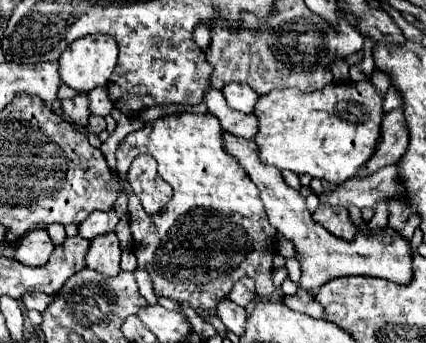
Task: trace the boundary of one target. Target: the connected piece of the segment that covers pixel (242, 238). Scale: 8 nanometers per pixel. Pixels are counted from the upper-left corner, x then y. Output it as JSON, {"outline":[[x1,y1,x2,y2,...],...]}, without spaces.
{"outline":[[181,113,147,123,141,131,129,133,117,147,117,173,121,179,127,177,131,161,147,153,159,163,159,175,173,187,173,199,163,209,161,217,129,217,133,227,133,253,137,255,139,267,149,271,155,293,167,295,177,303,191,303,193,309,201,307,213,315,217,301,227,297,241,277,251,277,259,295,270,296,275,291,271,281,275,227,267,223,255,183,251,183,243,167,223,151,221,135,223,129,215,115]]}

